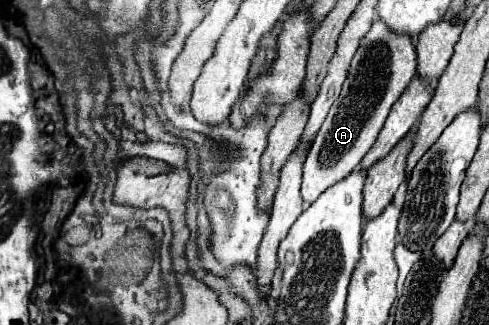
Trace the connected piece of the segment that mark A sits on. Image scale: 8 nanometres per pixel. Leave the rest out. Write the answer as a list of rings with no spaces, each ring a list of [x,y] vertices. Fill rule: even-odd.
[[[373,21],[369,35],[361,39],[361,45],[351,61],[343,91],[333,103],[305,159],[301,183],[301,197],[305,203],[313,203],[327,187],[335,185],[339,179],[345,179],[361,163],[365,153],[375,143],[393,103],[415,75],[417,51],[413,39],[409,35],[395,35],[395,31],[387,31],[383,21]]]

